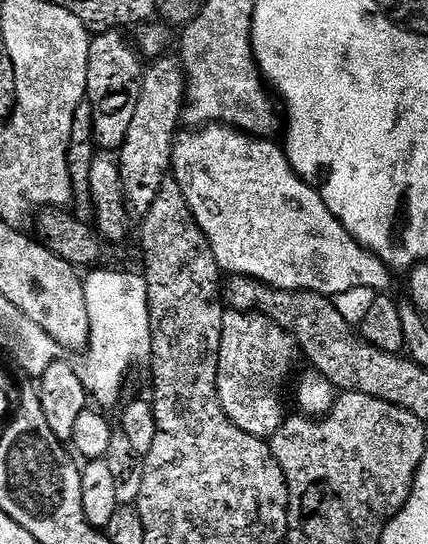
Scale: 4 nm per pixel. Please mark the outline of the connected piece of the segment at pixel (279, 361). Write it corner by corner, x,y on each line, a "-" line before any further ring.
226,311
217,355
217,400
232,424
252,436
272,438
286,419
281,391
299,361
294,340
274,320
256,312

